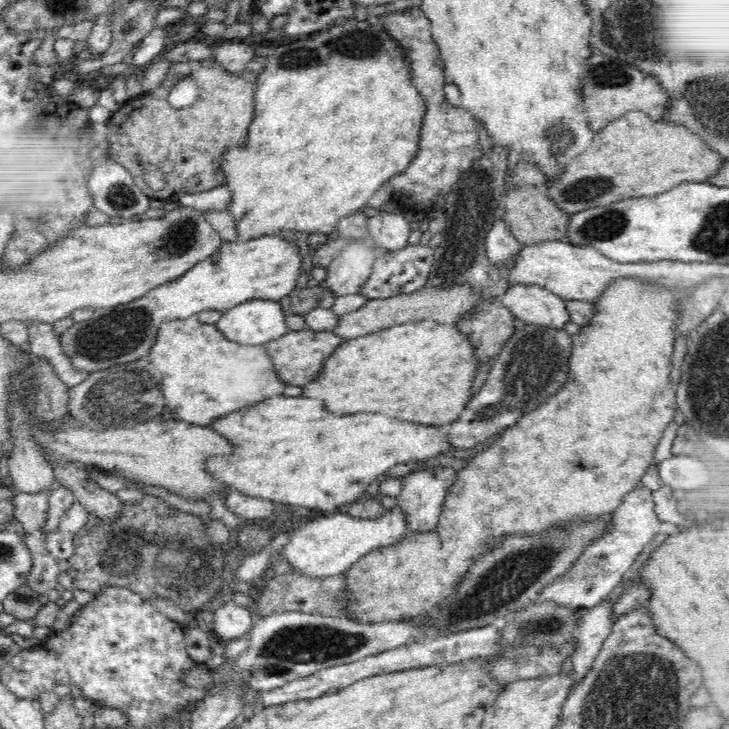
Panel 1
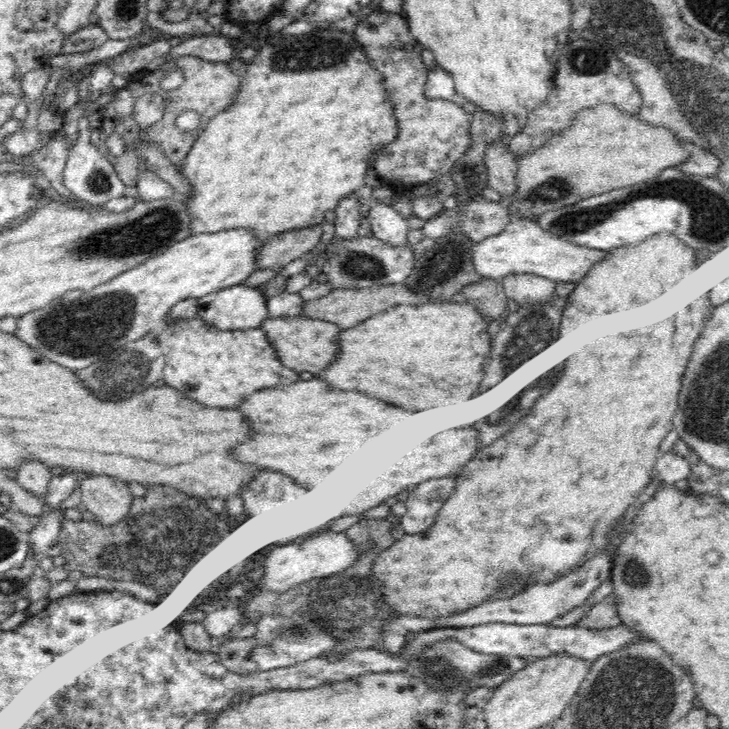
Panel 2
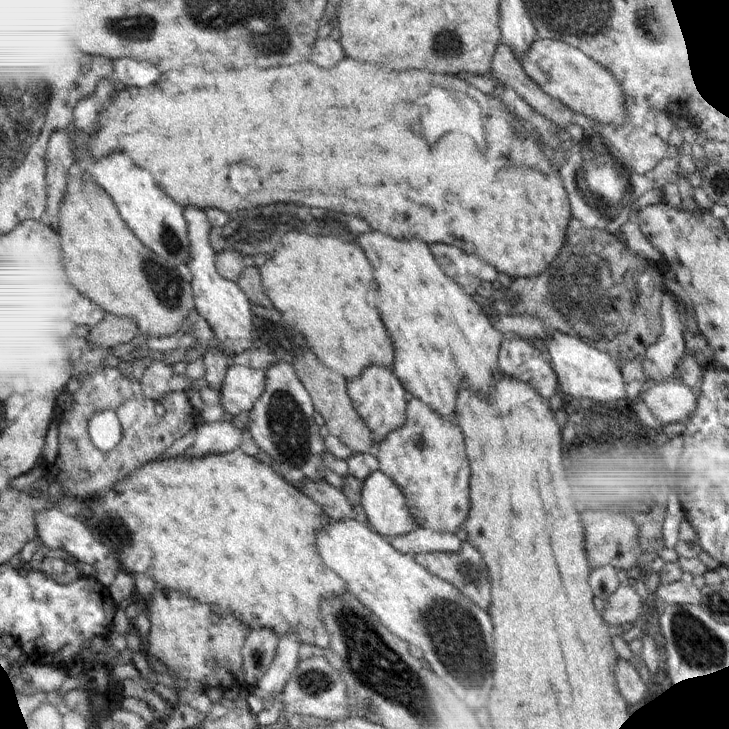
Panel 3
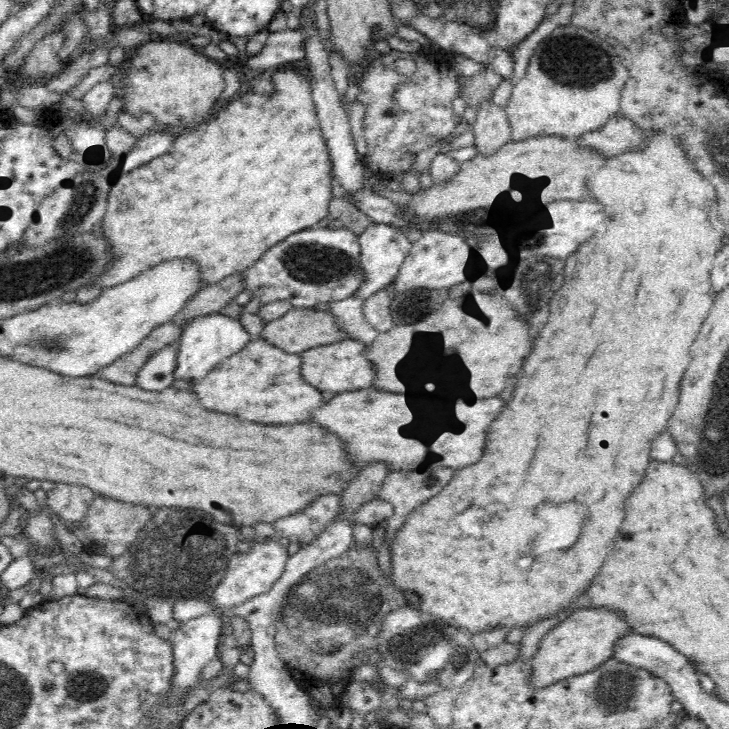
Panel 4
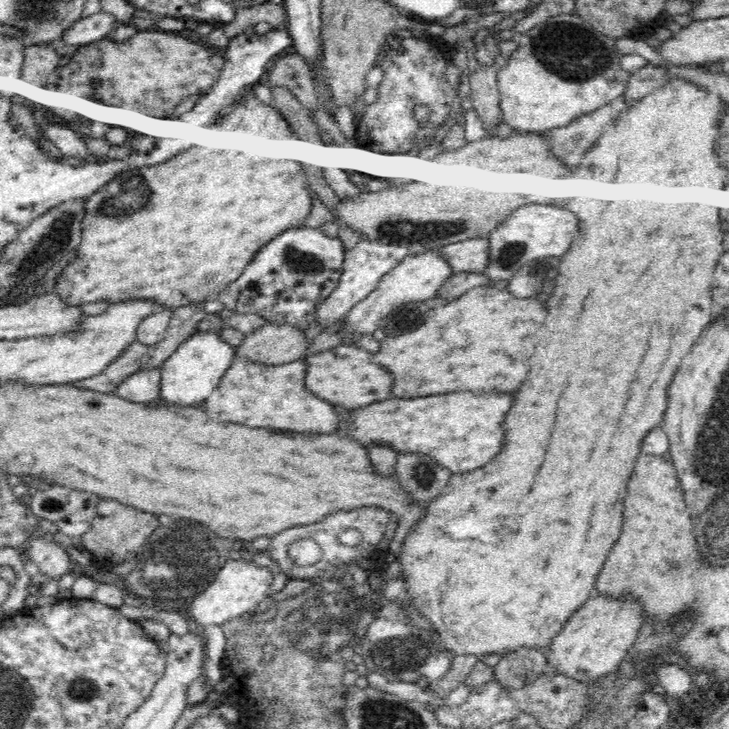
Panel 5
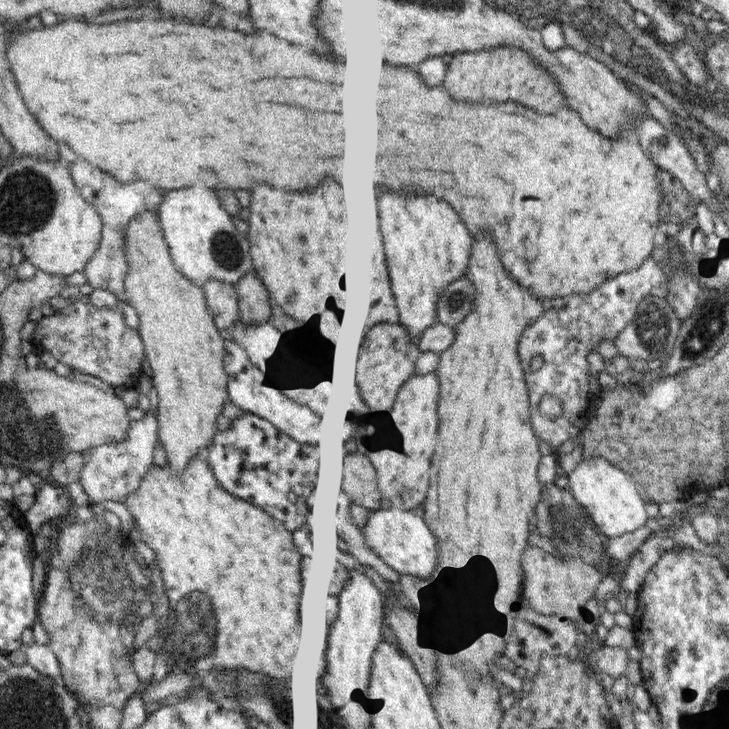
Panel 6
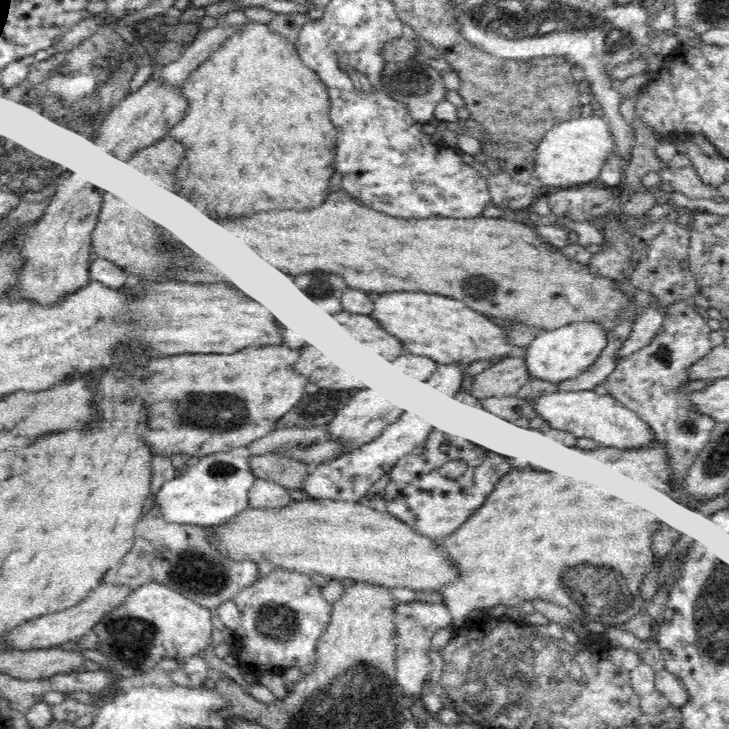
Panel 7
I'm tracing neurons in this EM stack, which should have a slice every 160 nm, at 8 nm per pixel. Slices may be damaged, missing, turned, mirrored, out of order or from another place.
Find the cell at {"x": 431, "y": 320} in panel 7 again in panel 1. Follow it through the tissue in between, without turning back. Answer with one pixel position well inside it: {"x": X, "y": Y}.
{"x": 205, "y": 377}

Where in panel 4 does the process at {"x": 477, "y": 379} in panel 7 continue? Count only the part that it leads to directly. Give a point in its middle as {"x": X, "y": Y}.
{"x": 298, "y": 330}

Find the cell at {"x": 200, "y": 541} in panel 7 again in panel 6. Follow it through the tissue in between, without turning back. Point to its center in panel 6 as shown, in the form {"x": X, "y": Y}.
{"x": 118, "y": 201}

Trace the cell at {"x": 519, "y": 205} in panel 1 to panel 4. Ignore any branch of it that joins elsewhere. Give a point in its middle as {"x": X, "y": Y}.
{"x": 492, "y": 132}

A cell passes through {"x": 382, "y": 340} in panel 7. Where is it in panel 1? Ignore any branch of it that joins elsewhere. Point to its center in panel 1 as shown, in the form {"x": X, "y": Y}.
{"x": 299, "y": 356}

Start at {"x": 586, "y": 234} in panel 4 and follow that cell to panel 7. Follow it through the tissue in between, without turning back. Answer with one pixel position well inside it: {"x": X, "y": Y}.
{"x": 216, "y": 486}

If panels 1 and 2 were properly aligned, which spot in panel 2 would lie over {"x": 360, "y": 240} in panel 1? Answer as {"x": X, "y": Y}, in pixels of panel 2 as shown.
{"x": 356, "y": 229}

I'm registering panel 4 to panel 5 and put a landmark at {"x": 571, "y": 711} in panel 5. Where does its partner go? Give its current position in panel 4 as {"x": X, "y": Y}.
{"x": 573, "y": 701}

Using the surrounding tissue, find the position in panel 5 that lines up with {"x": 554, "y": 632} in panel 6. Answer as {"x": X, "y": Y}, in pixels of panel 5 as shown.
{"x": 83, "y": 523}

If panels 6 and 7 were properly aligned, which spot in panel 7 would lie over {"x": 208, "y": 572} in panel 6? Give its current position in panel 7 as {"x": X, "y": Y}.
{"x": 527, "y": 558}

